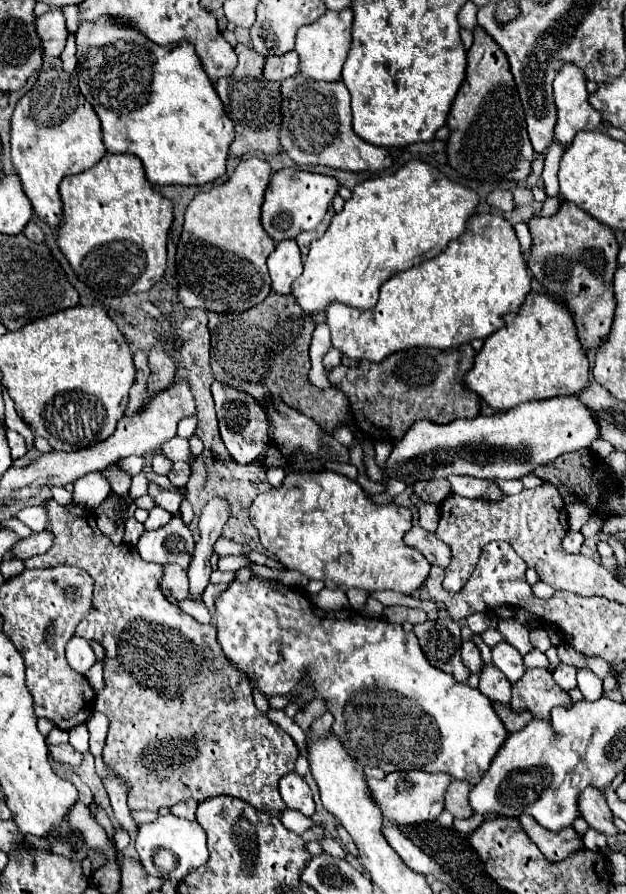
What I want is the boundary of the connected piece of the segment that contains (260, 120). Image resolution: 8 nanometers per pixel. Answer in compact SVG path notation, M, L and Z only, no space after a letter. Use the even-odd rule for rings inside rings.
M237 43L235 53L239 57L239 65L235 67L233 75L219 79L215 83L215 91L217 91L219 99L223 101L223 109L235 125L235 139L233 139L229 151L235 157L243 157L245 153L251 153L251 151L261 151L265 155L277 155L281 151L281 143L277 139L279 123L281 123L281 117L279 117L279 103L281 103L279 83L267 81L263 77L261 69L263 69L265 57L261 53L253 51L251 47L247 47L243 43Z

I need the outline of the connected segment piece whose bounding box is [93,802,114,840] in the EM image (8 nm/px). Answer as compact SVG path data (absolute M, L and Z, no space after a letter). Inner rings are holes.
M94 802L93 805L96 808L95 818L97 819L97 822L105 829L109 839L112 840L114 834L114 827L112 825L111 820L109 819L106 812L101 807L99 807Z

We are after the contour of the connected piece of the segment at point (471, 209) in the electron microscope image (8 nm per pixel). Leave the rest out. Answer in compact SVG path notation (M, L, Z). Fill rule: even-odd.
M409 161L397 173L375 177L359 183L353 197L345 201L341 213L335 213L323 237L311 243L305 259L303 275L293 281L293 297L305 313L323 313L331 303L343 303L355 309L371 309L377 303L379 287L399 271L411 269L439 255L451 239L457 239L467 225L467 217L475 213L479 195L463 185L443 177L435 167L423 161Z

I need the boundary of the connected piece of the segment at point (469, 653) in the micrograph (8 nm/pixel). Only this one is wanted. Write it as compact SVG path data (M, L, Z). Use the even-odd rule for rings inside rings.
M463 641L463 645L461 645L461 659L471 669L471 673L479 673L481 667L483 667L483 659L481 659L479 649L475 647L473 641Z

